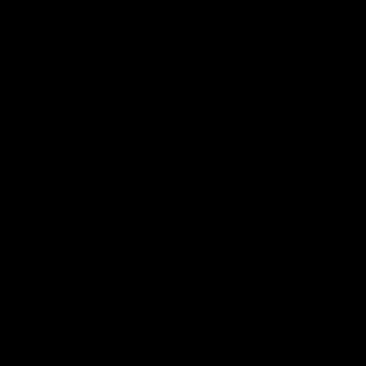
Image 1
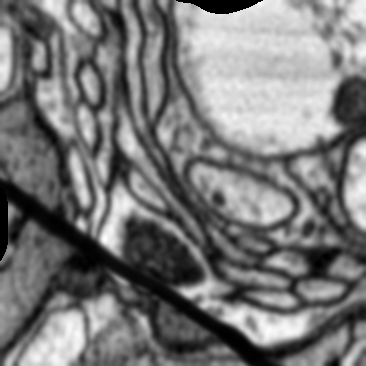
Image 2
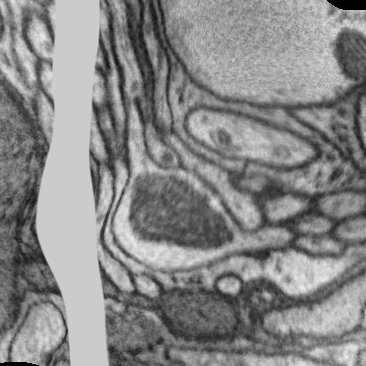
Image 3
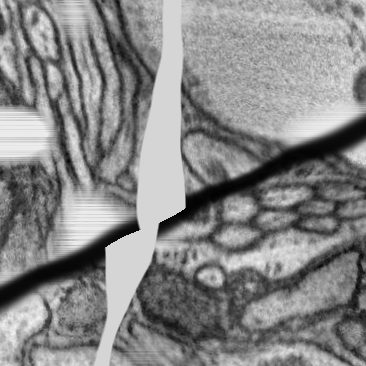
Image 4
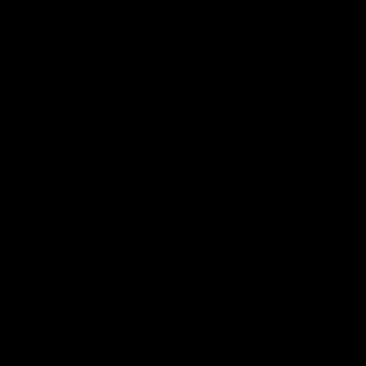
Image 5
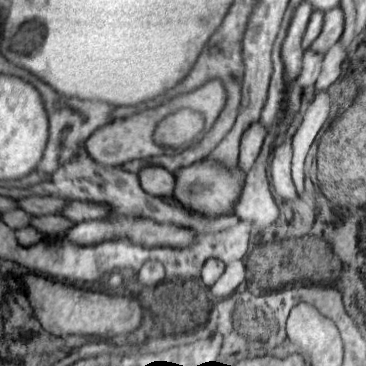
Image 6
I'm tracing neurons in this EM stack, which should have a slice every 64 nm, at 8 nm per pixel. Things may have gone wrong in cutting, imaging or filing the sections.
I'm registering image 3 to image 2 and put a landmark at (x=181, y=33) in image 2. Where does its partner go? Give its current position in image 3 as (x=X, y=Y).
(x=171, y=4)

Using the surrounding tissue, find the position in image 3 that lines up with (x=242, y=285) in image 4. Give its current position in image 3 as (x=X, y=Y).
(x=262, y=294)

